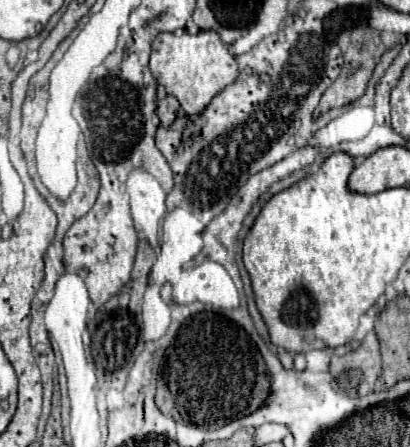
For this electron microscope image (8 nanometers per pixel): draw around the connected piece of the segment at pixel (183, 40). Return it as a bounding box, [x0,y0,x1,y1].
[150,29,238,115]

